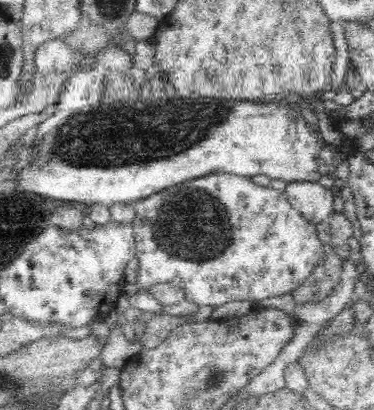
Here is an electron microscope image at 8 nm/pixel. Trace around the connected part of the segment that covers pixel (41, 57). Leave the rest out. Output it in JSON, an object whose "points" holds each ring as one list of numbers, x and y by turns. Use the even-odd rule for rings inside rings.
{"points":[[57,38,40,43,33,51,32,60,39,74,46,74,60,72,72,66,80,57,81,54,68,47,64,38]]}

